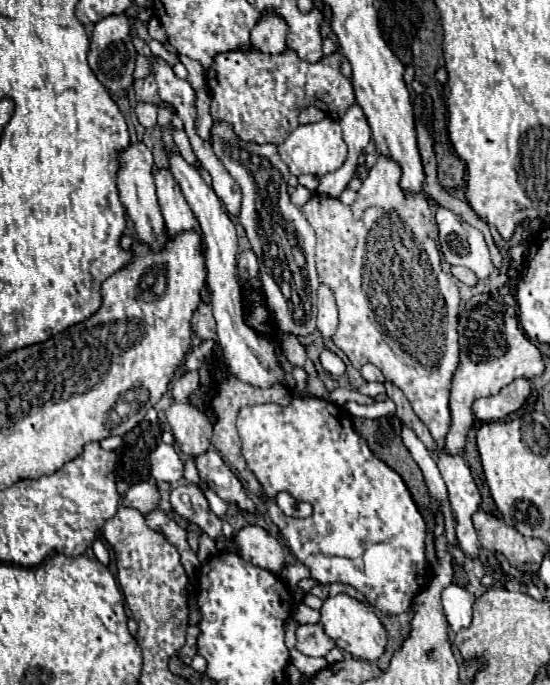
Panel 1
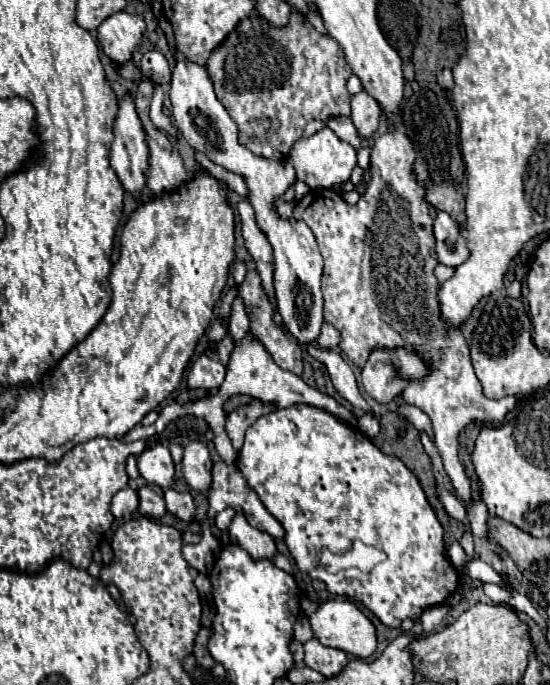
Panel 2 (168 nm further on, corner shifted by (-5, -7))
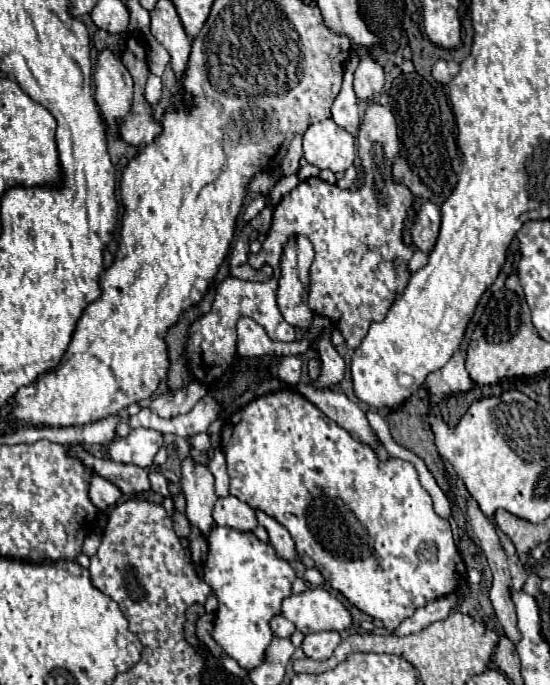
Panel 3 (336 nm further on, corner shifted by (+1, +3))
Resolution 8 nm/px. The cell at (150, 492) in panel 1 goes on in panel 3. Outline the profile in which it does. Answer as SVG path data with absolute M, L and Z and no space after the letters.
M93 474L89 480L89 498L99 510L107 510L111 504L115 504L121 498L121 490L109 480Z

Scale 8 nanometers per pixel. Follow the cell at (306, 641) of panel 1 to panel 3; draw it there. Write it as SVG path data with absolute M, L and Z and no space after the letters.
M339 632L307 634L303 640L303 652L313 660L327 660L333 656L333 650L339 646L339 642L341 642Z

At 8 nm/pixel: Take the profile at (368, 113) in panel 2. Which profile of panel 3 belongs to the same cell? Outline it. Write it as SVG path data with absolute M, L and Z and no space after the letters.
M371 54L363 56L359 60L359 66L355 70L355 80L353 80L357 98L363 98L363 100L375 98L375 94L379 94L383 90L383 84L385 84L383 66Z

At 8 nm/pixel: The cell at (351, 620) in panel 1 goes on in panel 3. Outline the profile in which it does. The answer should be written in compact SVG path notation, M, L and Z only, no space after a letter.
M307 588L283 600L281 614L303 634L335 630L341 632L353 624L349 610L325 588Z

